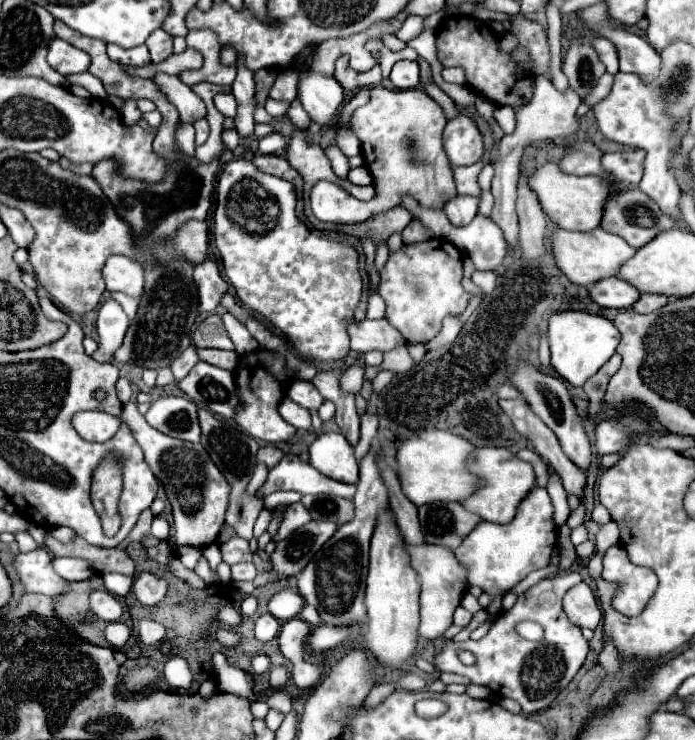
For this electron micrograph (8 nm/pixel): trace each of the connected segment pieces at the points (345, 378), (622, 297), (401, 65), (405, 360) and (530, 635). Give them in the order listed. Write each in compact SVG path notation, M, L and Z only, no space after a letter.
M357 363L351 365L343 372L340 385L344 393L358 393L363 384L365 367Z
M619 277L601 279L591 285L591 299L597 301L601 307L615 307L615 309L629 309L641 293L631 285L625 283Z
M397 61L391 71L391 81L399 89L413 89L419 85L419 63L417 61Z
M399 345L399 349L383 355L383 363L381 363L381 369L383 369L383 371L405 373L405 371L409 371L411 367L413 367L413 359L411 359L411 355L407 353L407 347L405 347L405 345Z
M531 621L519 623L517 633L525 639L531 639L531 641L541 641L543 639L543 627L539 623L531 623Z

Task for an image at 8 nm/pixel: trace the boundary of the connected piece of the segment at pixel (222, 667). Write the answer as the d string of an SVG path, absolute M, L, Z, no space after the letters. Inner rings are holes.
M213 653L211 659L213 659L213 667L215 667L215 675L217 675L217 683L221 691L237 693L237 695L249 697L249 701L255 701L255 693L249 685L249 679L245 677L245 671L229 665L223 653Z

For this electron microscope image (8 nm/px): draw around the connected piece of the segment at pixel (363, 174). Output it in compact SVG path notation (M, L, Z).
M355 167L355 169L349 169L347 173L347 179L353 183L353 185L371 185L373 183L373 177L371 173L367 171L367 167Z

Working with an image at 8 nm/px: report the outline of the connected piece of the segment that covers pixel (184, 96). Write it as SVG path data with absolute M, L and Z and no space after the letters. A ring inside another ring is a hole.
M161 73L161 75L153 77L153 81L163 89L163 93L167 95L167 99L179 109L181 121L195 123L197 119L201 119L201 117L207 115L203 99L199 95L195 95L193 89L187 87L179 77Z

